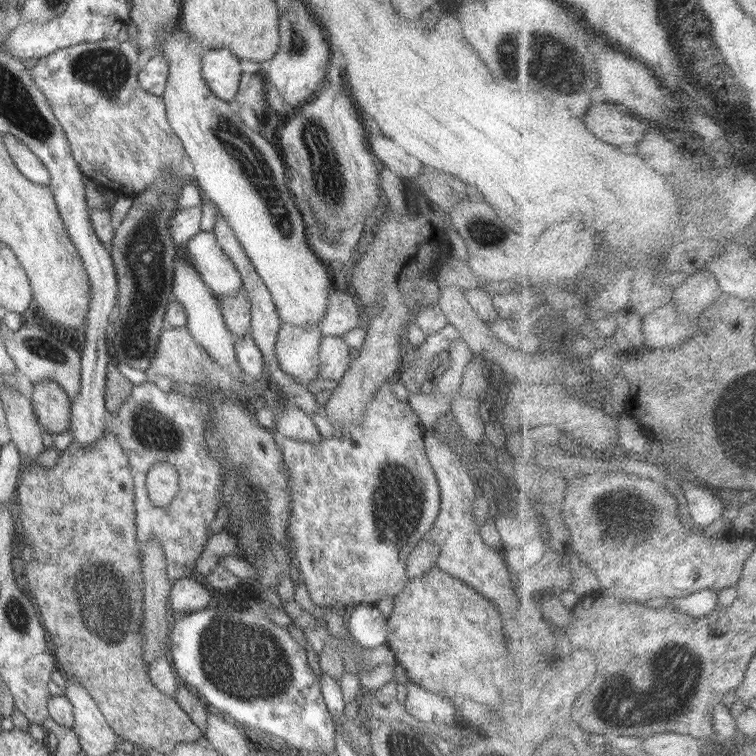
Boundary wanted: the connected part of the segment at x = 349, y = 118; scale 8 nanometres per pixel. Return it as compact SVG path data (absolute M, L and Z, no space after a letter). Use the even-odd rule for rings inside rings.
M327 81L322 90L316 94L316 98L312 98L308 104L304 104L294 109L292 116L287 116L288 122L286 126L278 128L278 146L280 152L284 156L284 160L288 160L288 166L298 170L304 184L304 198L308 200L308 204L312 204L312 208L316 210L316 216L320 218L320 231L332 234L332 242L329 247L325 245L326 240L321 243L322 238L314 232L308 234L313 249L319 251L320 254L329 261L333 261L335 257L335 247L340 243L340 232L350 228L352 224L358 222L362 210L379 210L378 204L380 194L382 194L379 184L379 171L372 160L372 151L368 150L369 133L364 126L363 115L358 110L357 105L350 94L347 92L345 83L340 85L333 85Z

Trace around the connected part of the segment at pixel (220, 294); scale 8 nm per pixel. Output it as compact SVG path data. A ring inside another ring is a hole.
M212 230L200 231L185 243L191 264L220 301L233 298L242 291L242 276L218 244Z

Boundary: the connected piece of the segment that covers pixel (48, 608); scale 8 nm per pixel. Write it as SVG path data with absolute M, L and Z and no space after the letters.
M109 431L104 432L104 437L100 438L93 446L82 447L76 442L70 444L68 448L60 452L60 459L52 467L41 467L40 465L23 465L18 479L18 484L15 490L16 504L20 506L20 524L24 530L22 544L30 546L34 555L30 560L28 568L28 583L30 585L30 597L38 609L38 616L41 620L50 645L53 655L59 660L61 671L67 678L80 682L86 691L90 692L90 696L94 698L98 708L103 712L107 723L114 729L114 732L119 736L120 740L128 740L137 748L144 750L156 750L163 754L168 754L172 751L176 744L180 742L196 742L202 738L202 729L188 717L184 709L178 705L175 697L170 697L166 693L162 693L149 675L149 668L144 661L144 639L142 639L142 618L144 608L144 582L142 574L141 557L139 554L140 544L136 538L136 506L134 496L134 480L131 473L131 466L128 462L126 454L122 451L117 439Z

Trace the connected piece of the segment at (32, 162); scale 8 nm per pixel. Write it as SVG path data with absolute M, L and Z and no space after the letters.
M4 134L4 145L12 157L16 168L34 184L50 184L50 173L44 167L44 163L26 146L12 134Z

